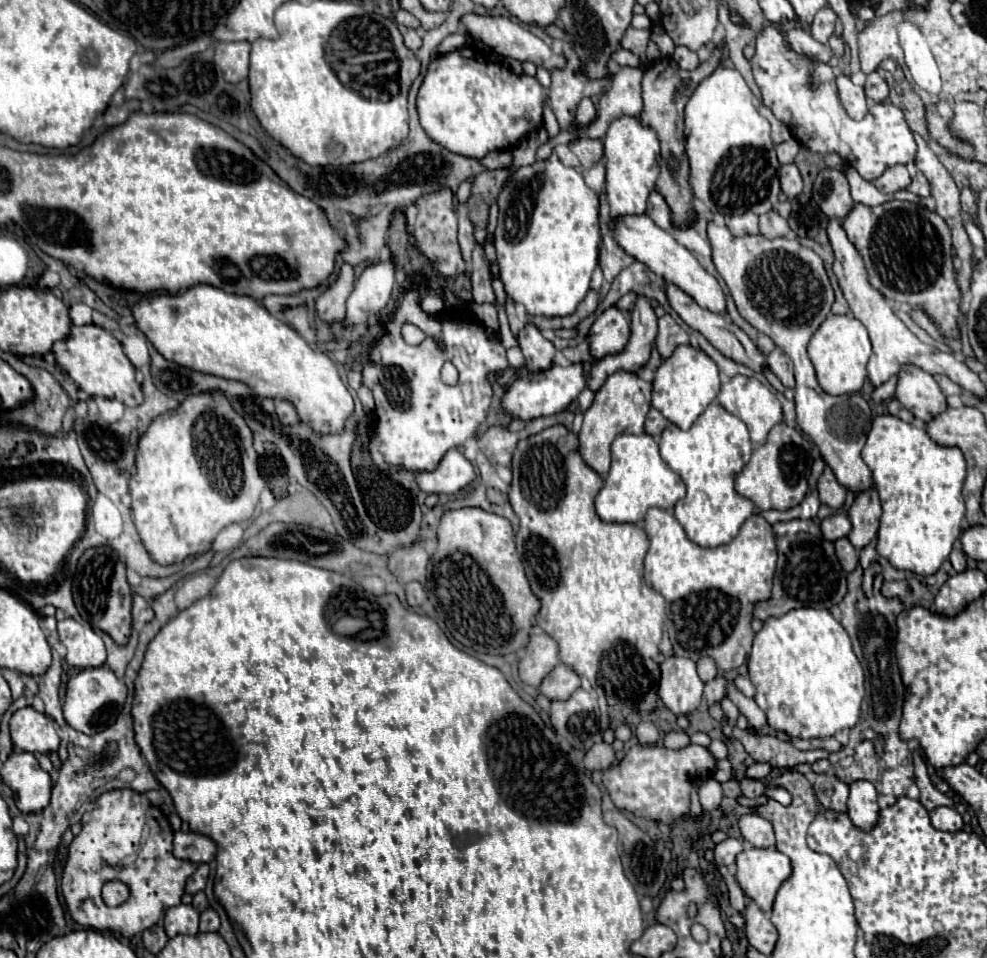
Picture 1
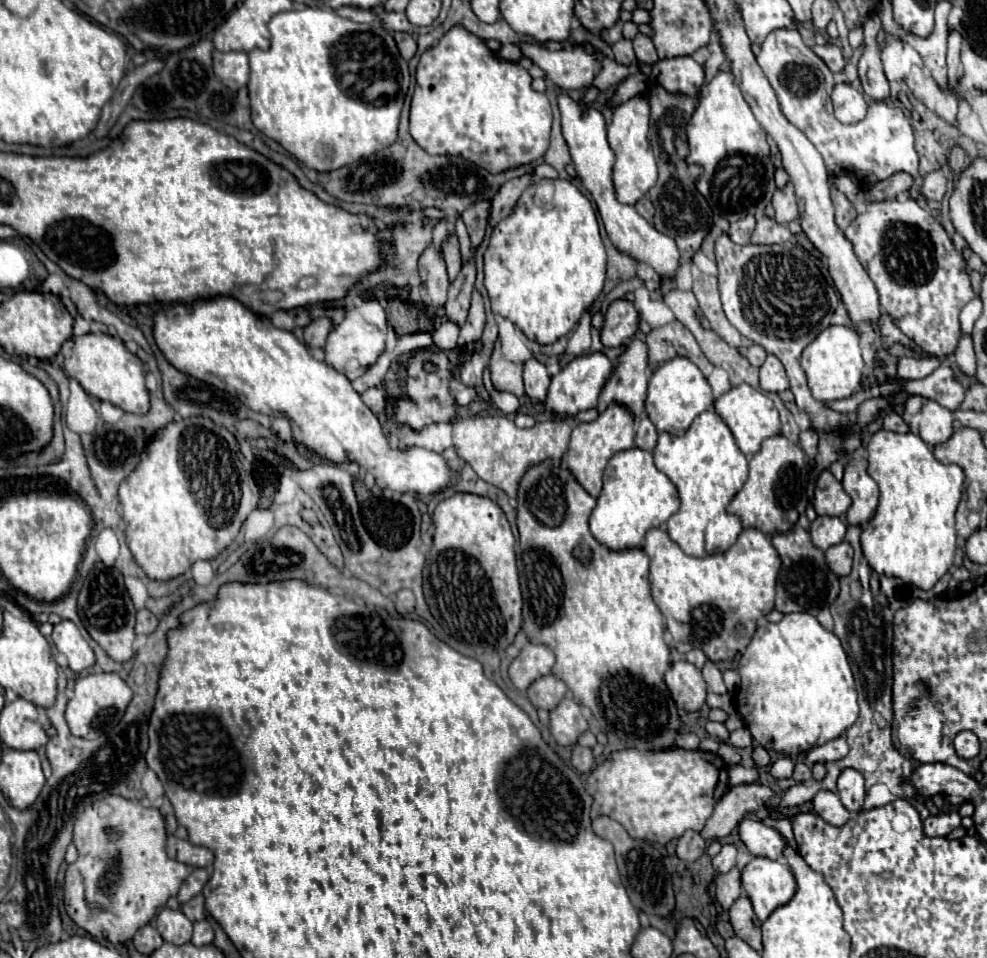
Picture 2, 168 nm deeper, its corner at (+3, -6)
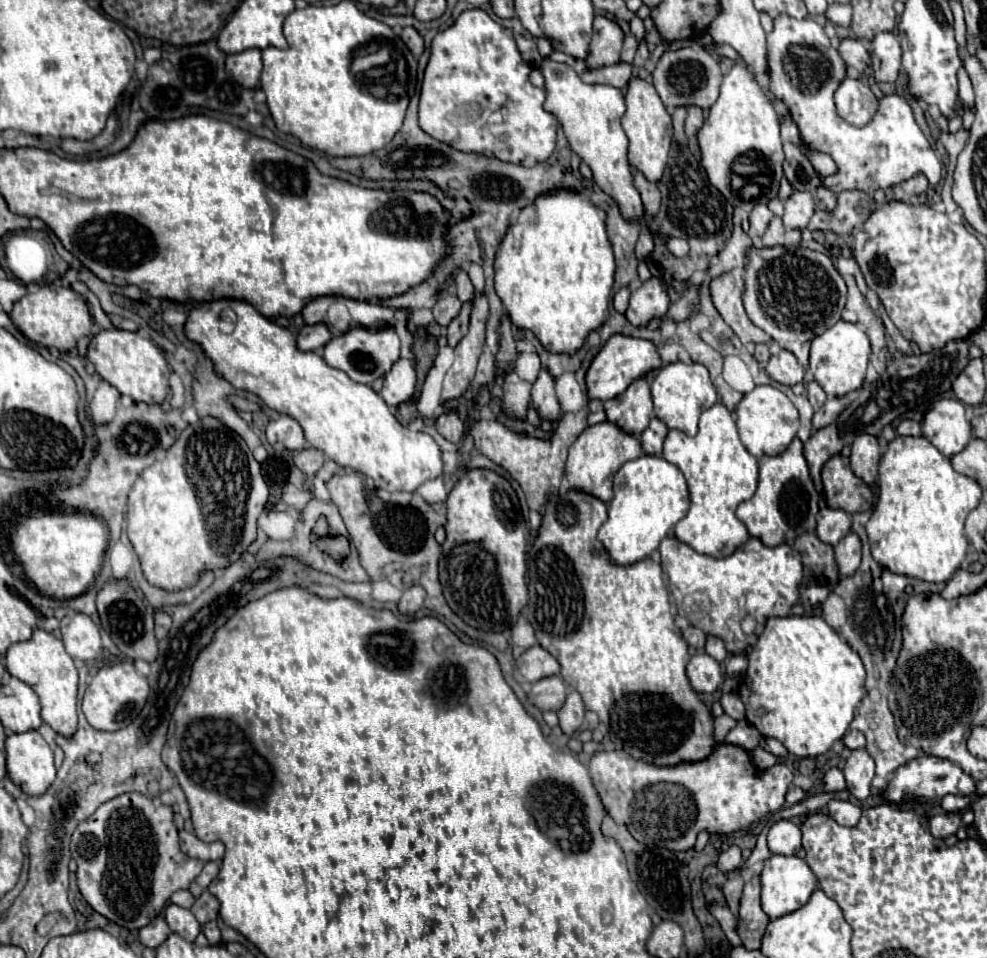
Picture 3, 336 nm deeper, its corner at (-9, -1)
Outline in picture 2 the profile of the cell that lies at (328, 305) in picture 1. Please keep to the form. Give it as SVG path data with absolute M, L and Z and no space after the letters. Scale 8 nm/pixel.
M328 317L314 319L310 325L304 327L304 343L310 347L324 347L330 329L332 329L332 321Z

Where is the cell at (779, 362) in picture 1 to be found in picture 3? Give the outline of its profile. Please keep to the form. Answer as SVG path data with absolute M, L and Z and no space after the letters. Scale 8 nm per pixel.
M780 350L776 356L768 360L766 372L772 380L784 384L784 386L794 386L802 382L804 378L804 368L798 364L796 356L788 350Z

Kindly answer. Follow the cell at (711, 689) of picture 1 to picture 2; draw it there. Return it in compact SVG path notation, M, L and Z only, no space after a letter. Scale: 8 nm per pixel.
M706 661L704 667L702 667L702 673L704 673L704 679L708 683L708 691L710 693L726 693L726 685L722 681L722 675L720 675L720 669L712 663L712 661Z

